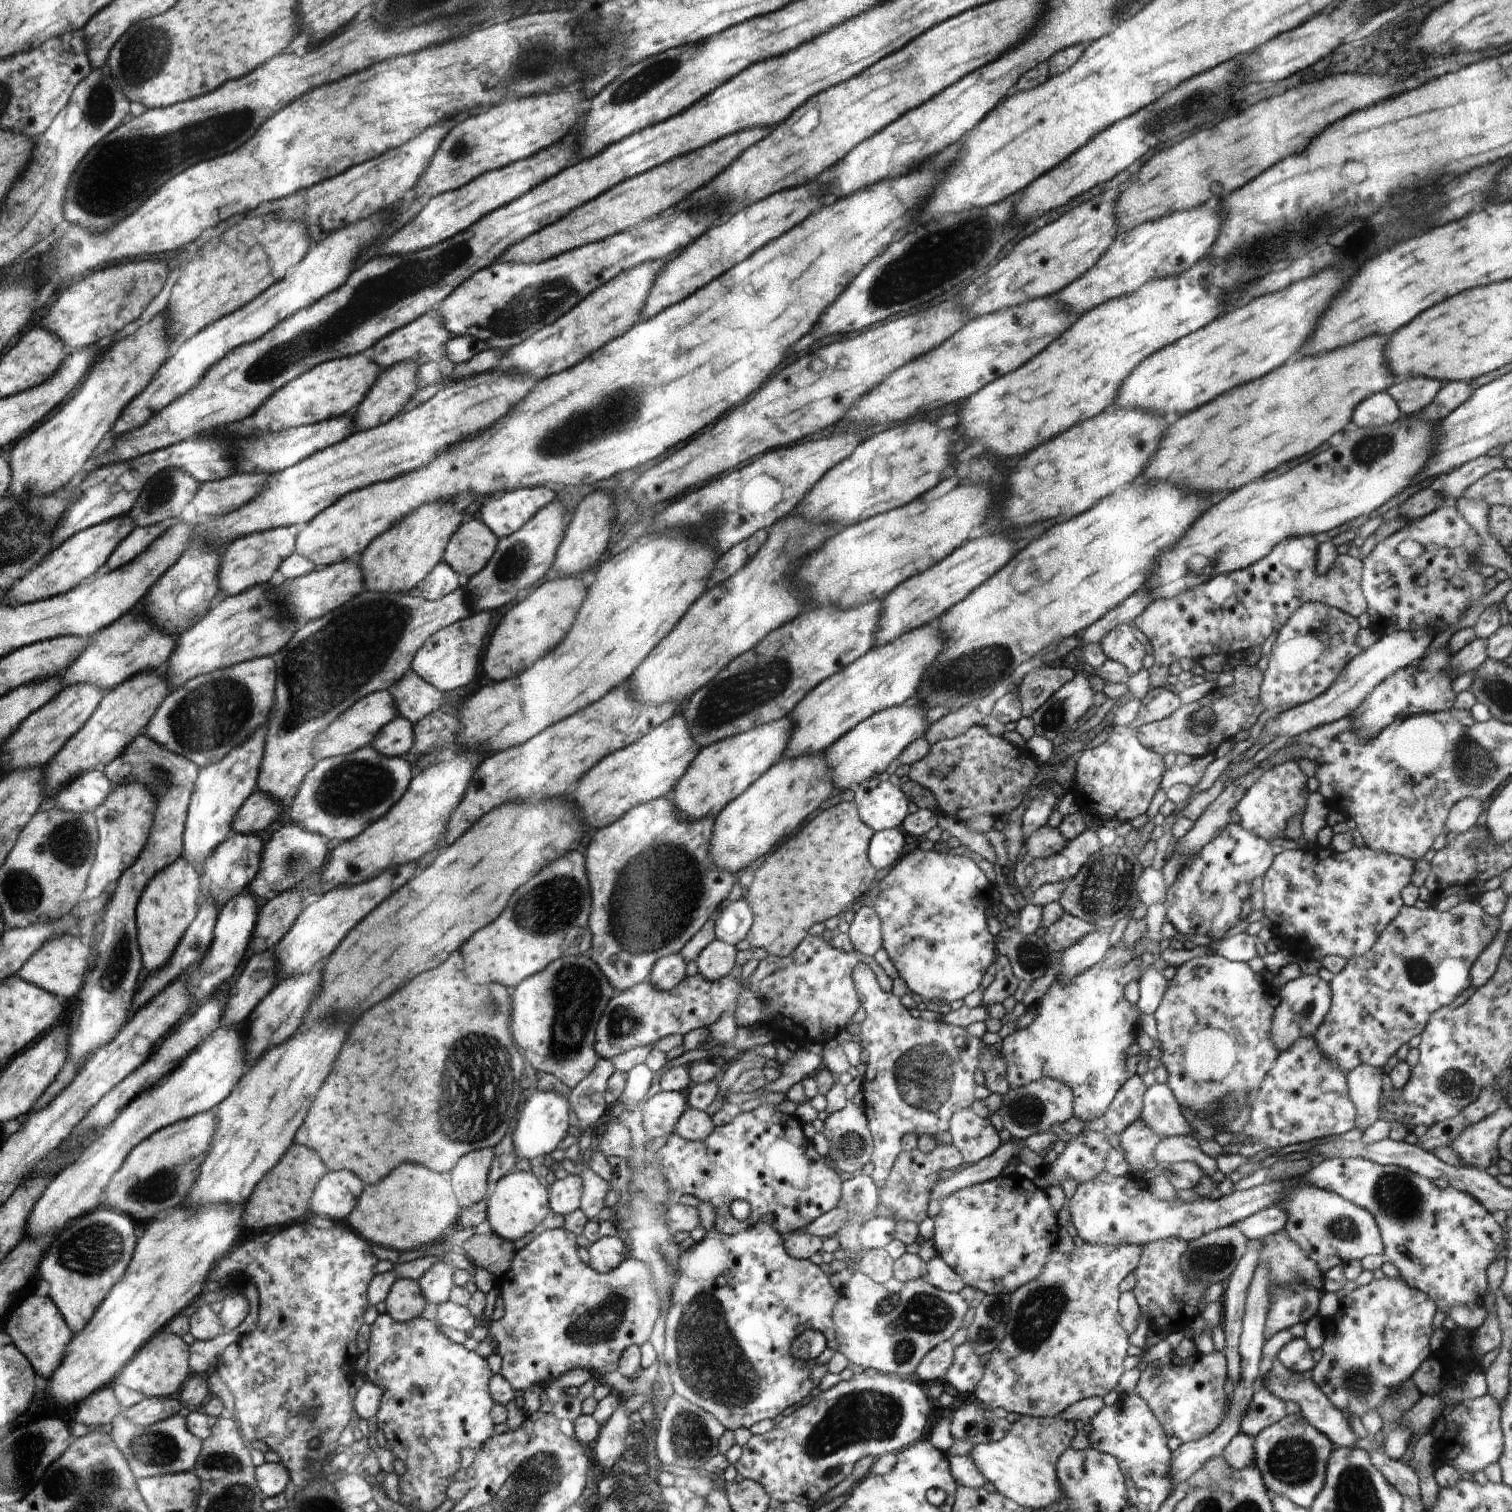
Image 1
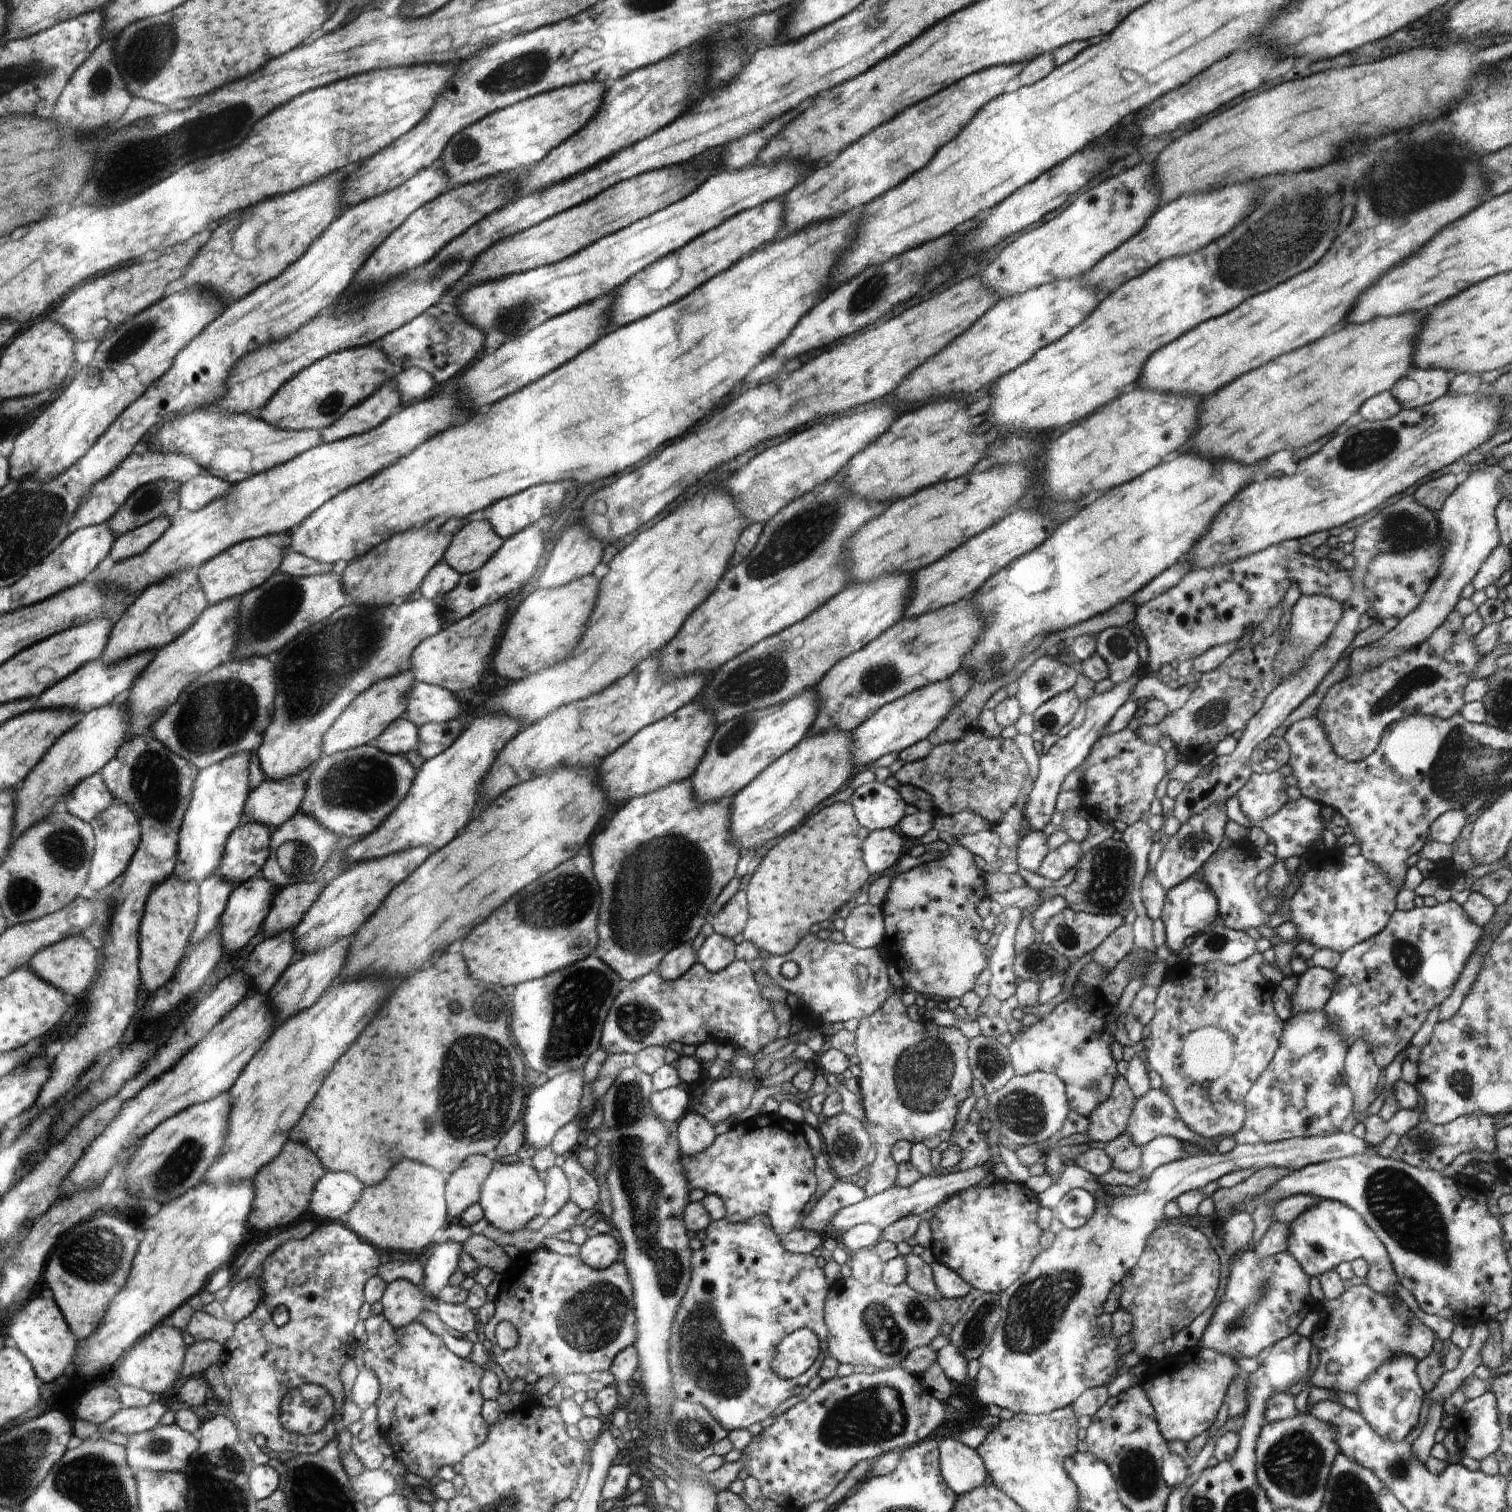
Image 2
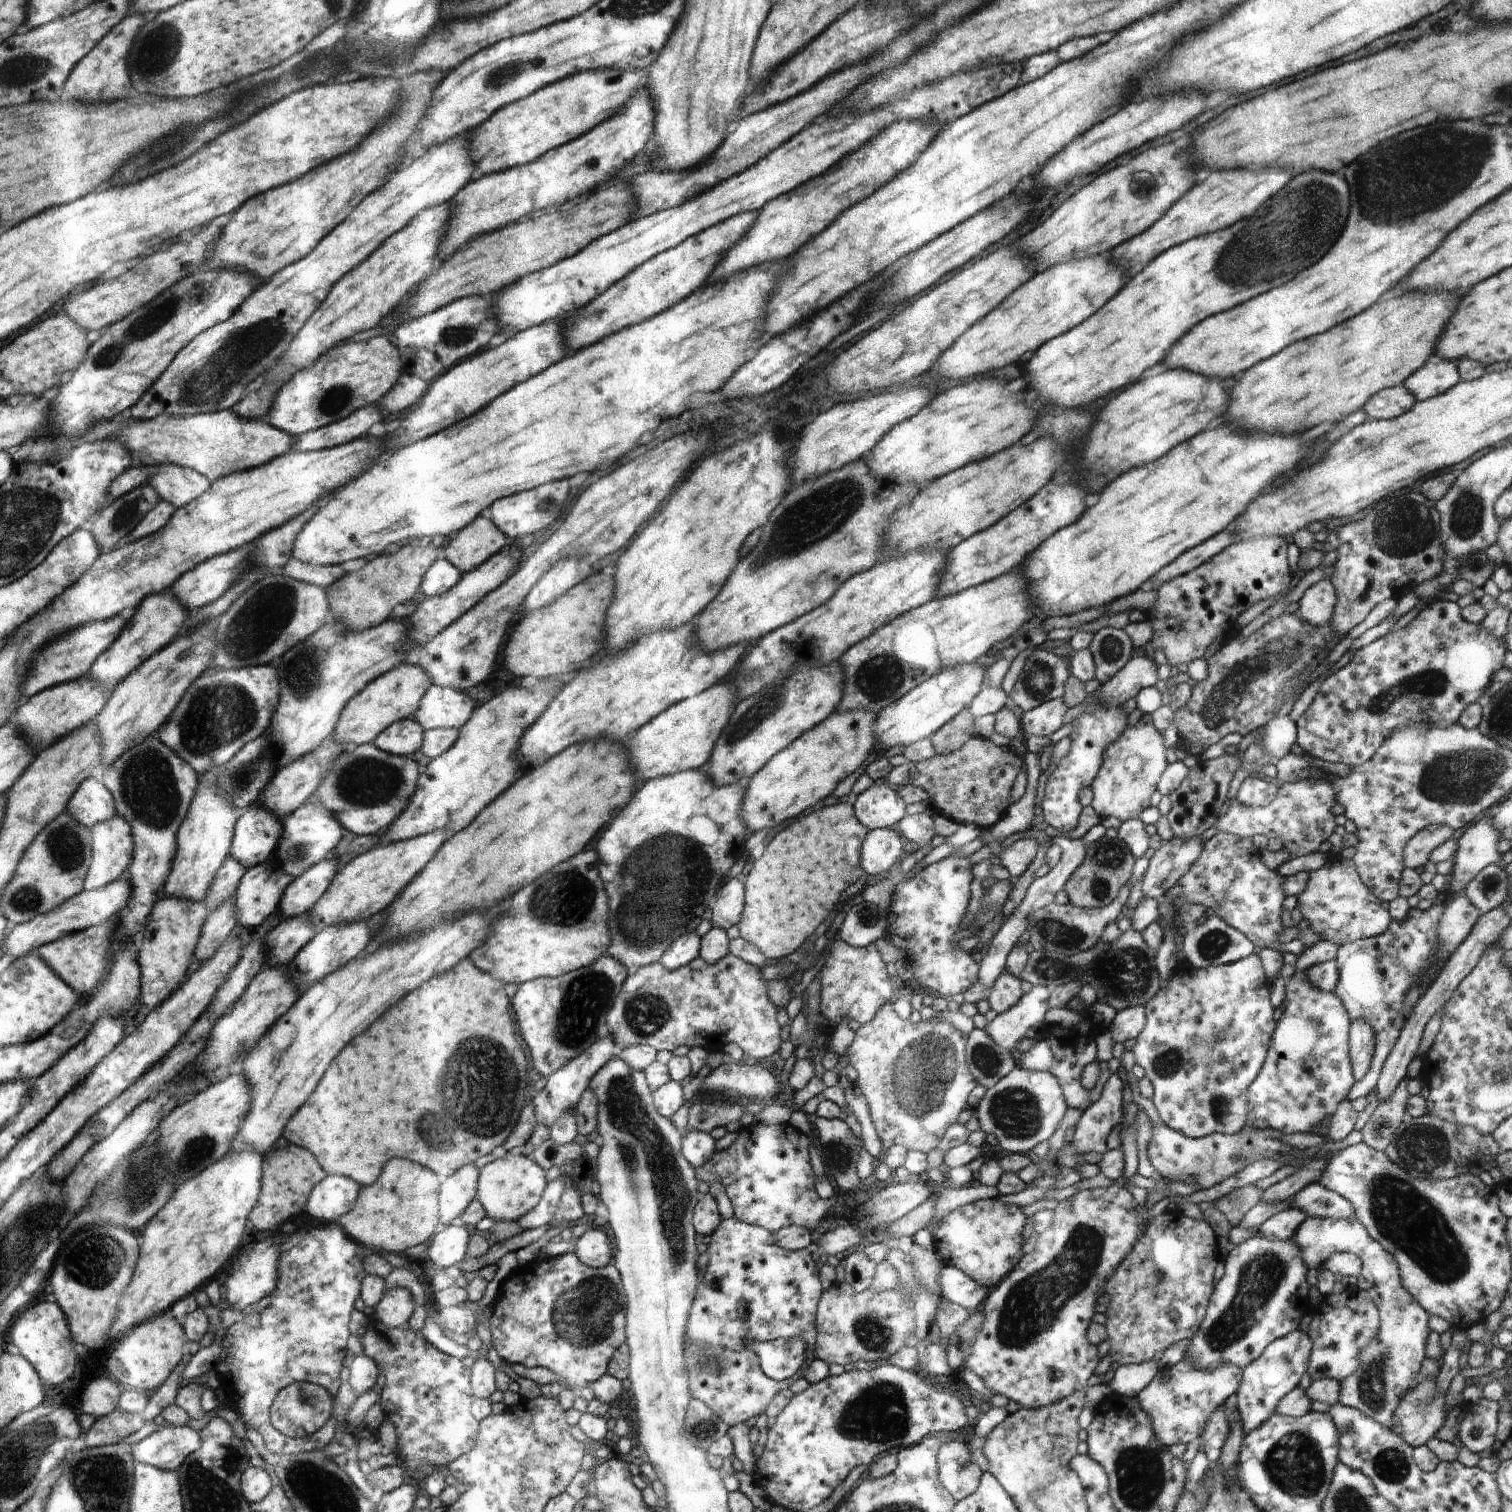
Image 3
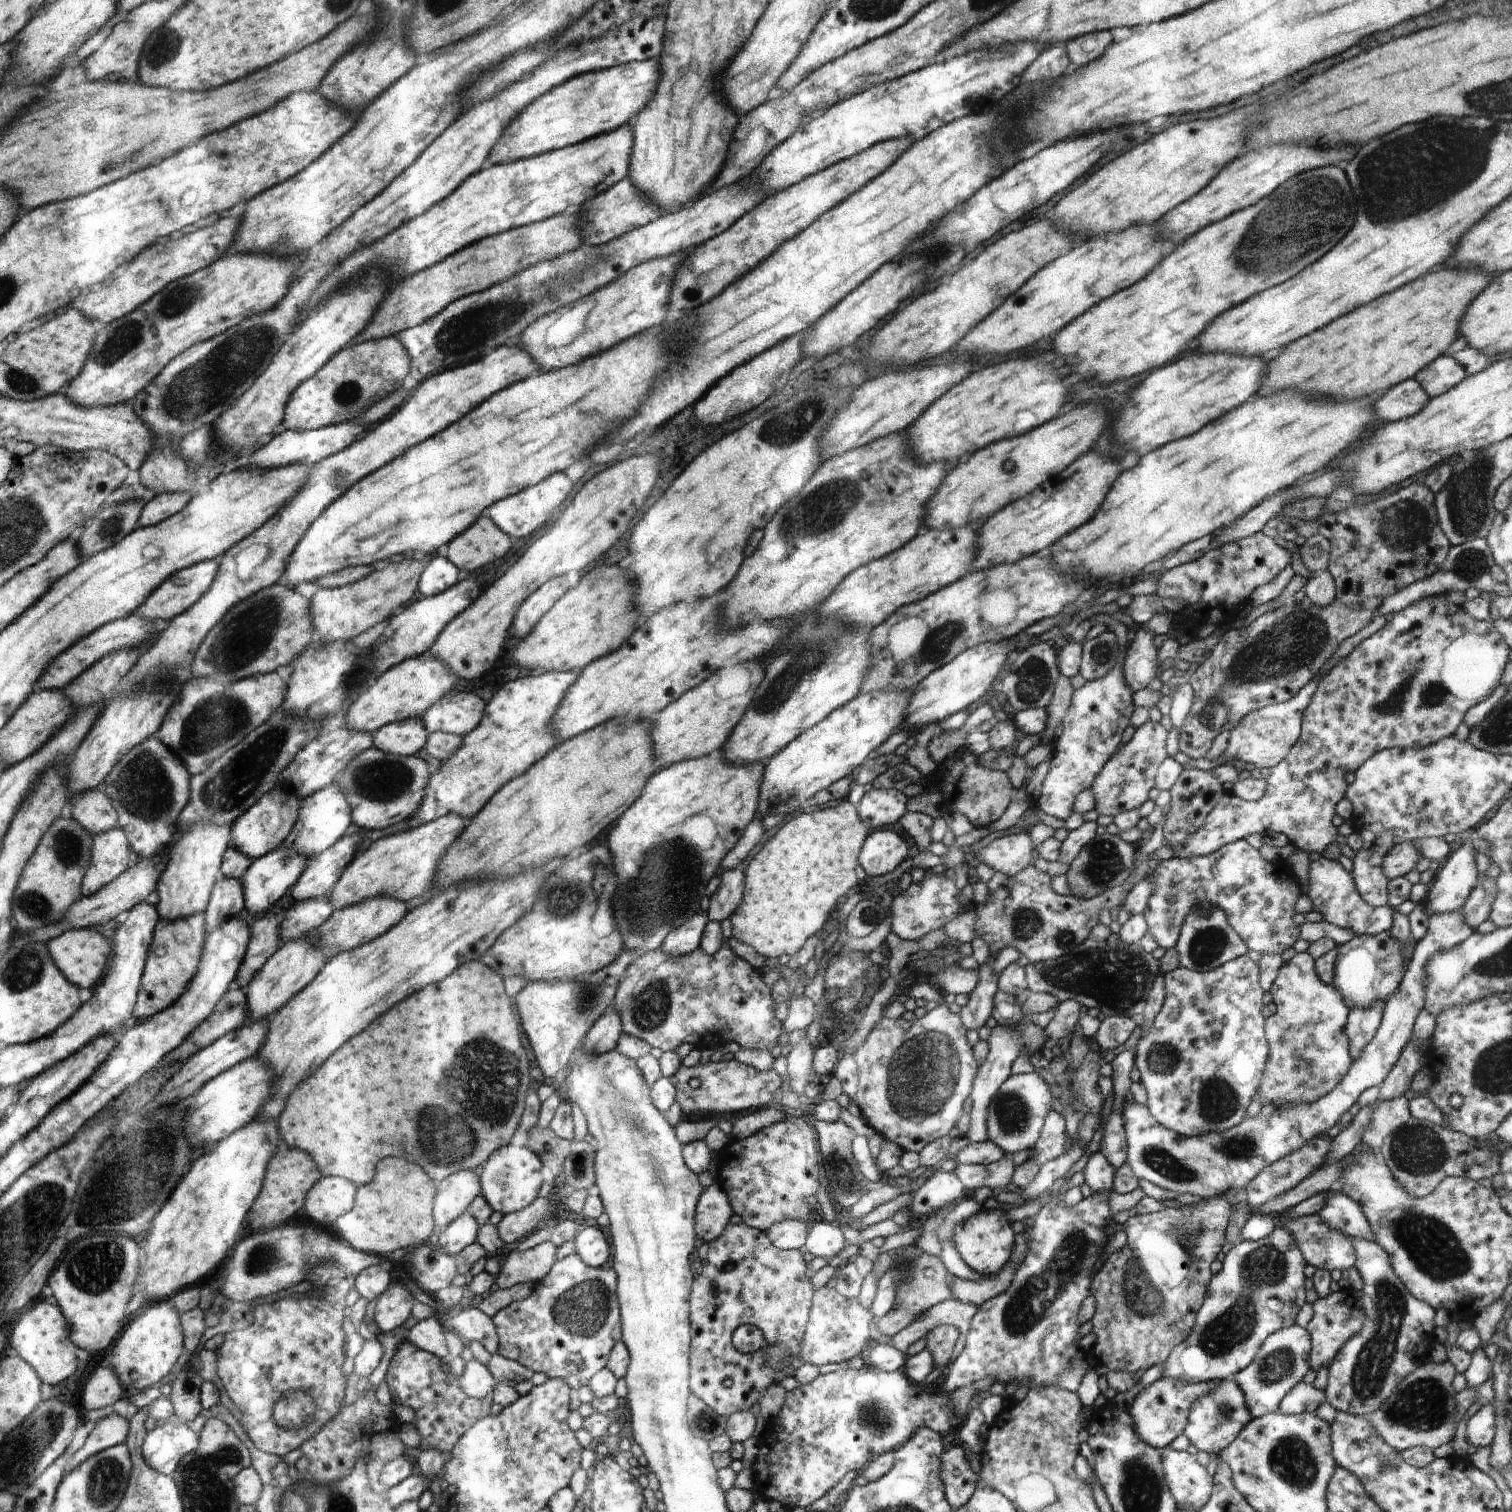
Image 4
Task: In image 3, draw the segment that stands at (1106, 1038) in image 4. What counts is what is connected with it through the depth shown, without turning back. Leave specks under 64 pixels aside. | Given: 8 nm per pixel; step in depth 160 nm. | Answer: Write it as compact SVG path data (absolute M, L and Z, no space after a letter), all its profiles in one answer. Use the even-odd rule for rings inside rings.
M1143 1006L1128 1007L1118 1011L1110 1026L1106 1029L1112 1035L1114 1044L1124 1044L1142 1032L1146 1024L1146 1015Z

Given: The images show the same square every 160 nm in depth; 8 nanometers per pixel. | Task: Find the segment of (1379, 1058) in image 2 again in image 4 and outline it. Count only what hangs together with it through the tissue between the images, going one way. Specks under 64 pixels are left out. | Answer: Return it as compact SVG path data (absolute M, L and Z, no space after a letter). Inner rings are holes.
M1384 931L1374 936L1356 935L1338 948L1333 985L1341 992L1349 1010L1367 1009L1380 1003L1385 1006L1386 1000L1398 990L1405 973L1407 958L1403 944L1390 931Z

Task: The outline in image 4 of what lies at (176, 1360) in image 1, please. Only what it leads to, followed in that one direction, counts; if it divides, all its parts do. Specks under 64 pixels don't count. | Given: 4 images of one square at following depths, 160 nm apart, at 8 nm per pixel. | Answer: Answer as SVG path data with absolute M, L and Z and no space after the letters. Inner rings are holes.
M166 1302L162 1304L154 1304L148 1312L140 1313L139 1317L132 1322L123 1336L122 1346L120 1346L120 1352L118 1354L112 1354L112 1362L106 1362L106 1364L112 1364L116 1374L122 1378L123 1386L128 1392L140 1392L145 1391L148 1388L159 1386L160 1380L172 1370L174 1362L178 1360L178 1356L182 1354L182 1328L180 1328L180 1318L176 1314L174 1308L170 1308Z

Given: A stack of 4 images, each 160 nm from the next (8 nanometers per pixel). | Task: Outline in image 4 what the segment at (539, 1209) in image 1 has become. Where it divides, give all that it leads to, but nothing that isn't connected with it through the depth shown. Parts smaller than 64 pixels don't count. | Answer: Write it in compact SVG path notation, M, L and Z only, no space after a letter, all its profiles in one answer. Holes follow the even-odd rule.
M508 1144L494 1151L494 1156L482 1166L482 1174L479 1176L481 1195L486 1199L493 1211L502 1215L521 1211L532 1204L540 1192L542 1176L540 1176L540 1157L532 1149L526 1146Z

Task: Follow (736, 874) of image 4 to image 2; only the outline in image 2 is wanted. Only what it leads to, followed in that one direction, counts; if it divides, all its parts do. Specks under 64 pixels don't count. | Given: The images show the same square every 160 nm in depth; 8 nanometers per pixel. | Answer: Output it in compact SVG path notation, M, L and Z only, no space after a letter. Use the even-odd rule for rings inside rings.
M739 890L711 919L714 933L720 933L731 939L745 930L748 922L746 891Z

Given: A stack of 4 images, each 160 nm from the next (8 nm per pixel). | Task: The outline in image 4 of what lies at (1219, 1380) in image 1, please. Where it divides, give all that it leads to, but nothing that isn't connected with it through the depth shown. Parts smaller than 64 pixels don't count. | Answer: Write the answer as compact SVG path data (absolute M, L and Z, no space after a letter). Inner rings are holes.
M1160 1377L1143 1388L1128 1407L1134 1419L1135 1431L1139 1437L1154 1448L1160 1450L1183 1433L1192 1405L1202 1397L1209 1395L1220 1381L1186 1382L1182 1379Z

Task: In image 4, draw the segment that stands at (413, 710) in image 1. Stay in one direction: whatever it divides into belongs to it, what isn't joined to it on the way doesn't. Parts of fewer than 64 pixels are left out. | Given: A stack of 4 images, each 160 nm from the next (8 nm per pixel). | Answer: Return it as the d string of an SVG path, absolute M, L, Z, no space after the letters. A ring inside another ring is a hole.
M456 690L434 703L421 719L425 720L430 732L442 731L462 736L478 726L486 705L476 694Z

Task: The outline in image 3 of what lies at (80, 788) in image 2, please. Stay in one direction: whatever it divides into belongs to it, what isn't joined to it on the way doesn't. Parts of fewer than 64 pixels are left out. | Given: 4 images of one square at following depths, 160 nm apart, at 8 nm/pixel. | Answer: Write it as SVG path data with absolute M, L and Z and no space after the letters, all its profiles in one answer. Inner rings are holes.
M100 775L92 776L82 783L69 810L82 824L93 829L117 813L114 793L105 785Z

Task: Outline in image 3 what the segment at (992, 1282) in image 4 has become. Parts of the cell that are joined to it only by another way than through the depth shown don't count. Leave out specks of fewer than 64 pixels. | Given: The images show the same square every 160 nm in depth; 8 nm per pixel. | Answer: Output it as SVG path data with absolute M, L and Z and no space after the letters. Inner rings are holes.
M945 1265L940 1269L938 1284L942 1298L966 1310L976 1309L984 1303L987 1291L974 1279L954 1265Z

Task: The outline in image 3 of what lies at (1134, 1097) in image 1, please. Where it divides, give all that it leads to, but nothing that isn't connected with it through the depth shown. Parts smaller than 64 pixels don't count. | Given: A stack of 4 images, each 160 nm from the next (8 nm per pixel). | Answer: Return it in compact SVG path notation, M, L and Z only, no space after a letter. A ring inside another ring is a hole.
M1112 1073L1103 1086L1100 1098L1083 1110L1075 1126L1072 1143L1079 1153L1104 1154L1108 1150L1106 1138L1115 1126L1121 1124L1126 1093L1127 1084L1122 1073Z

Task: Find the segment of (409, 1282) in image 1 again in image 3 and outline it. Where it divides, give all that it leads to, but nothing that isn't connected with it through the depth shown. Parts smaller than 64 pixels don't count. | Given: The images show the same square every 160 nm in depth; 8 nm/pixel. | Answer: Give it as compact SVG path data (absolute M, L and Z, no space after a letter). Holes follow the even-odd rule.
M392 1289L385 1293L382 1300L376 1305L375 1316L378 1317L386 1326L400 1326L406 1322L416 1304L414 1298L406 1290Z

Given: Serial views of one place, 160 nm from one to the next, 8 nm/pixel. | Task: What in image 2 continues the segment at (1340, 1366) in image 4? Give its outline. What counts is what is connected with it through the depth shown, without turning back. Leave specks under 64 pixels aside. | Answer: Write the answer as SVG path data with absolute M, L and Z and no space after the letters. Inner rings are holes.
M1322 1199L1309 1206L1295 1222L1289 1225L1287 1250L1299 1262L1309 1276L1320 1276L1323 1272L1335 1269L1341 1262L1364 1259L1369 1264L1368 1285L1376 1292L1397 1296L1398 1277L1384 1245L1365 1220L1353 1208L1340 1201ZM1396 1355L1390 1362L1382 1365L1374 1377L1359 1384L1354 1392L1358 1396L1361 1415L1368 1424L1381 1437L1394 1443L1404 1441L1420 1420L1418 1416L1425 1390L1415 1371L1417 1362L1413 1356Z

